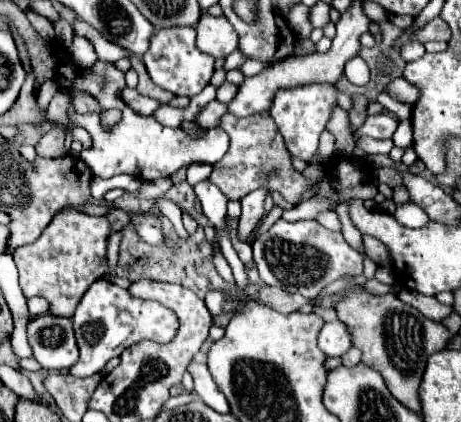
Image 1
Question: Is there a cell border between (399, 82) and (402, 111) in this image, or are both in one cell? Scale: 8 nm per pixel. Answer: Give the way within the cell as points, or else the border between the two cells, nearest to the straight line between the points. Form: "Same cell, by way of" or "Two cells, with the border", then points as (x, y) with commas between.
Two cells, with the border (385, 92), (396, 101), (414, 106)

